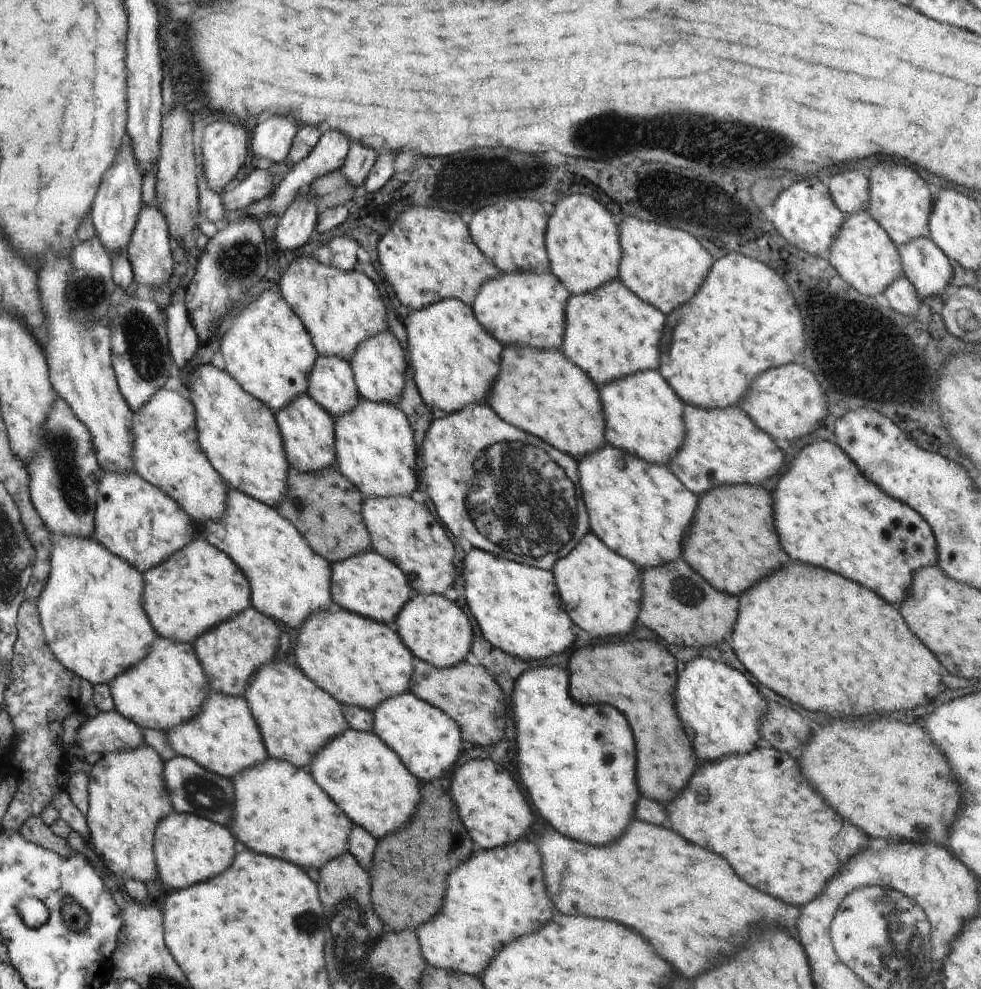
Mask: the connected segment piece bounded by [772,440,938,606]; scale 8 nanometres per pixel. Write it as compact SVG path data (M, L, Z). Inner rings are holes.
M832 440L806 445L795 456L786 474L780 476L772 498L780 544L790 558L822 566L848 580L856 580L890 604L900 606L907 599L913 574L922 567L938 564L937 542L928 521L913 508L897 498L892 498L877 484L868 480Z

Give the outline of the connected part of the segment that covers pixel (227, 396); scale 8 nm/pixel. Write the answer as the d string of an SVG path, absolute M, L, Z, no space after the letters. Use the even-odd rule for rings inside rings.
M212 364L200 366L191 378L186 380L186 385L191 392L189 398L195 408L200 448L210 464L220 473L228 487L276 508L287 495L287 470L290 466L274 413L266 403L248 394L227 371L220 371Z

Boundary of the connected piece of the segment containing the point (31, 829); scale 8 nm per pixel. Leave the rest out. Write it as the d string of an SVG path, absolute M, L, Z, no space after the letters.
M40 816L28 819L19 833L27 841L51 849L52 852L59 853L59 856L70 857L74 852L74 849L68 845L68 841L54 834Z

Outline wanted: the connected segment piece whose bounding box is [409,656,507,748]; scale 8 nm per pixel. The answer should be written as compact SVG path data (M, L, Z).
M412 657L413 675L409 690L419 699L428 702L442 712L445 712L459 726L462 738L467 748L470 744L476 746L492 746L496 744L506 728L506 704L504 703L504 694L501 686L486 672L481 665L471 665L467 661L459 665L446 668L436 668L432 664L420 660L418 657Z

